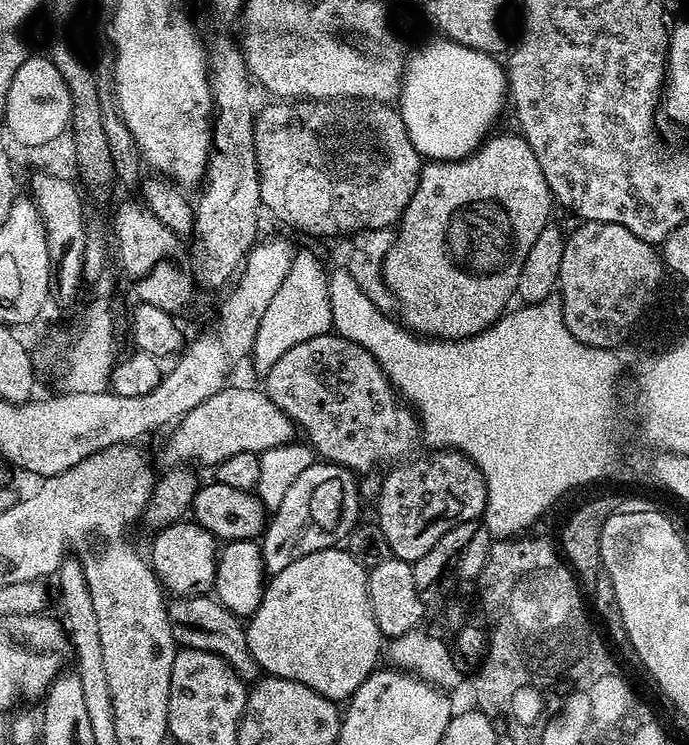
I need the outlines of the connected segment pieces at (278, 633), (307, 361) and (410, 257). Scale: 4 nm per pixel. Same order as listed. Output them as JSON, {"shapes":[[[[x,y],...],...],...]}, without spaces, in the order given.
{"shapes":[[[[340,546],[306,554],[275,573],[267,581],[262,602],[247,621],[246,631],[250,654],[265,673],[302,682],[327,700],[347,701],[382,660],[382,637],[368,597],[368,573]]],[[[335,334],[298,342],[298,346],[292,346],[286,354],[282,354],[282,358],[278,358],[278,362],[274,362],[266,380],[268,397],[292,419],[303,435],[304,432],[308,435],[307,443],[314,449],[315,455],[334,464],[368,464],[372,460],[372,440],[376,444],[384,444],[388,439],[408,440],[412,431],[418,428],[417,417],[407,403],[400,404],[401,397],[379,362],[362,346]]],[[[513,134],[513,136],[496,135],[489,135],[488,139],[465,160],[438,160],[425,163],[421,167],[420,185],[418,190],[414,190],[414,198],[410,198],[404,215],[400,217],[398,221],[400,231],[397,231],[394,236],[401,245],[399,248],[394,248],[391,255],[383,254],[382,256],[384,284],[396,295],[396,300],[400,303],[399,319],[405,328],[425,338],[466,340],[470,336],[478,336],[491,328],[513,303],[511,300],[514,300],[516,296],[518,274],[522,274],[522,262],[526,262],[526,254],[530,254],[530,246],[534,246],[538,234],[542,234],[542,230],[549,227],[548,215],[551,214],[552,208],[554,209],[554,197],[548,191],[548,183],[542,174],[542,166],[538,166],[538,158],[534,158],[534,150],[530,150],[524,137],[519,134]]]]}

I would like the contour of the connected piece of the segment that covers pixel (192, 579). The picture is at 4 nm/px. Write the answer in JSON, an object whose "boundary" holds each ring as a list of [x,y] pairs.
{"boundary":[[[195,522],[167,524],[153,536],[156,537],[152,540],[152,571],[173,597],[202,596],[213,591],[216,583],[217,537],[211,536]]]}

